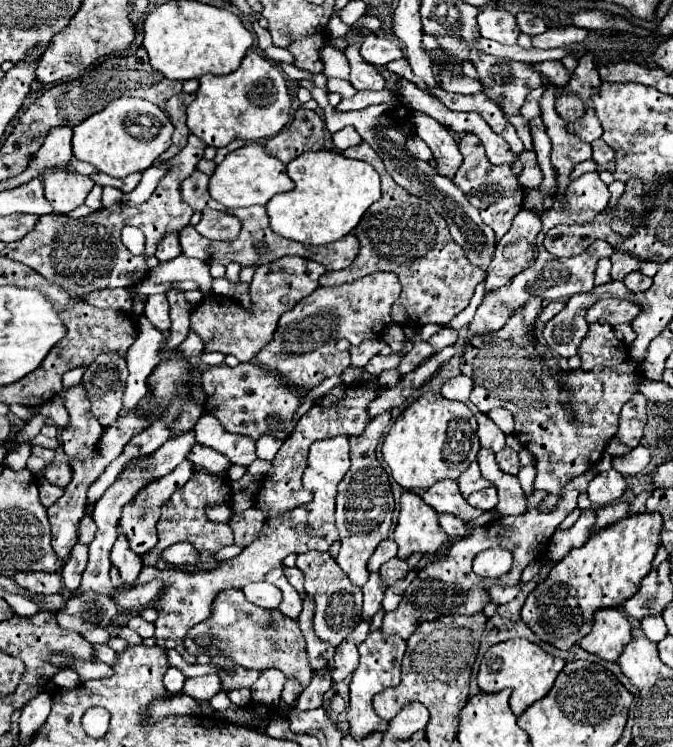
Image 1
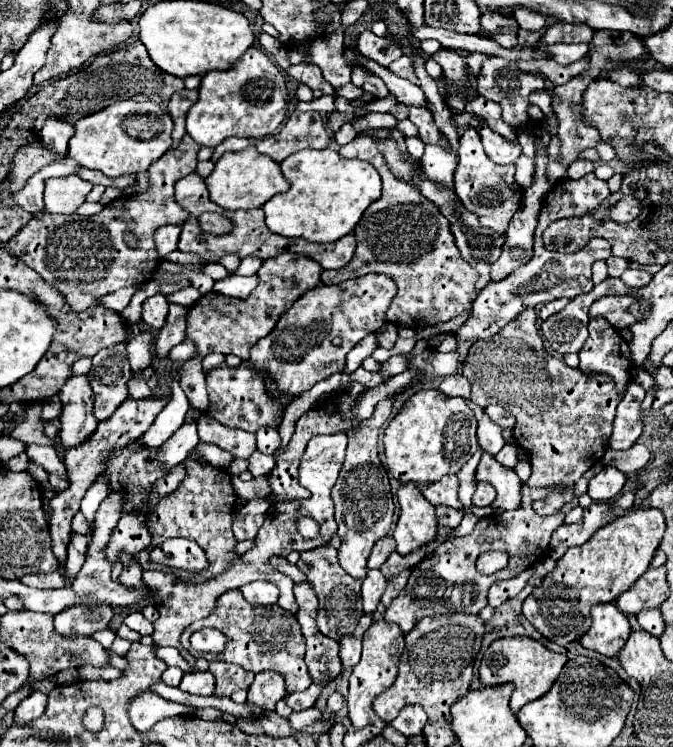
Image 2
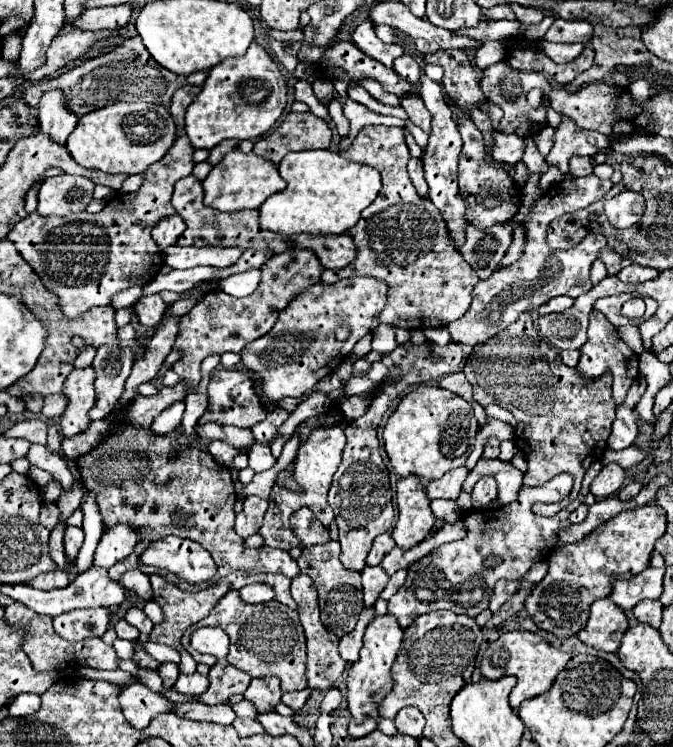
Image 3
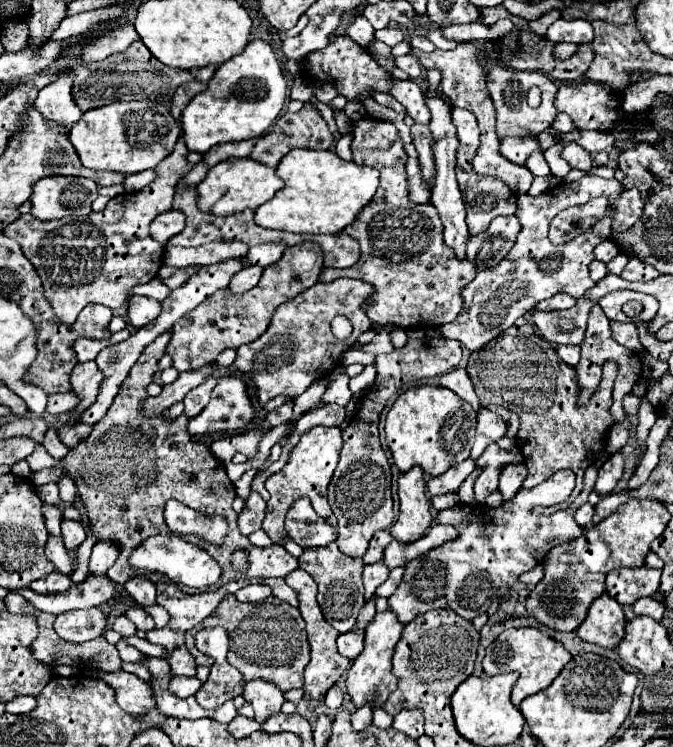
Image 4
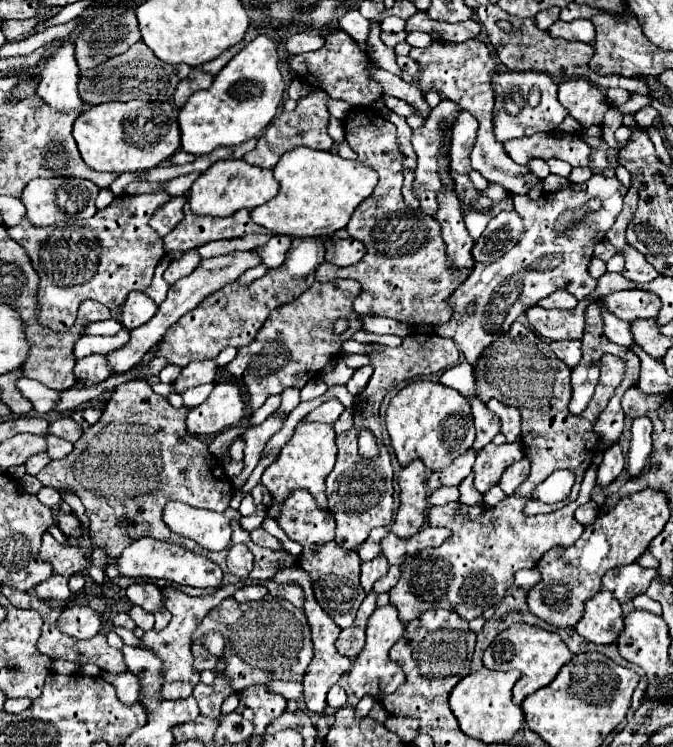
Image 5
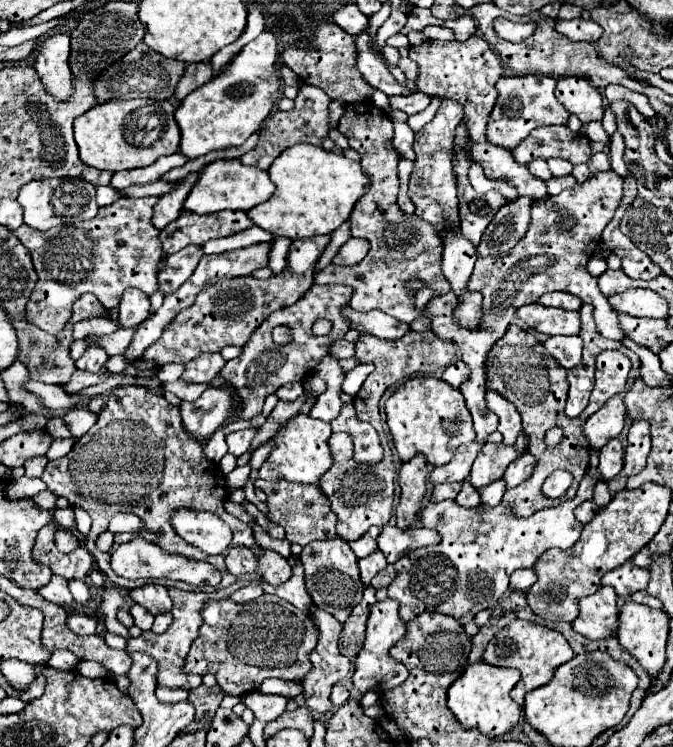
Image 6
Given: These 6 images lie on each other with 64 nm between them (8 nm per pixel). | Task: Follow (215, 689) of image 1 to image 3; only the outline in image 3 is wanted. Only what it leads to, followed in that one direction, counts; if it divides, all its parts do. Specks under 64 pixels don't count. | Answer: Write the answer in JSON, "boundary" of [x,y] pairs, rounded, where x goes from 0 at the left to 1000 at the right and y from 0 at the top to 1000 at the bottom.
{"boundary":[[[288,900],[288,902],[267,902],[259,924],[270,926],[270,929],[297,932],[297,929],[303,929],[309,924],[309,918],[312,918],[312,908],[303,905],[303,902]]]}

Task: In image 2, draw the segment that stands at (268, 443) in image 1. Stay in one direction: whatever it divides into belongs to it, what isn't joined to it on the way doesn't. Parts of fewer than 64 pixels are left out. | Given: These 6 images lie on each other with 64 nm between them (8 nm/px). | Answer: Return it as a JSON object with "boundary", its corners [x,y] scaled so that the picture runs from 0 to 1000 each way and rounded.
{"boundary":[[[386,573],[380,578],[383,586],[383,605],[389,608],[407,608],[407,602],[416,597],[416,581],[410,573]]]}

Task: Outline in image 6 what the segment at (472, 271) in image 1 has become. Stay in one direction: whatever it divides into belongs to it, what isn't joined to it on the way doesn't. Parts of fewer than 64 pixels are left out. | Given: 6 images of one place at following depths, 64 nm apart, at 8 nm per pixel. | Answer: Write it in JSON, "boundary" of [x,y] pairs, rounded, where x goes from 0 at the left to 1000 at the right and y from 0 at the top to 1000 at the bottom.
{"boundary":[[[553,137],[517,139],[511,155],[502,163],[505,177],[517,185],[520,198],[535,206],[538,225],[553,236],[553,252],[538,262],[520,289],[523,316],[544,319],[550,324],[547,343],[529,356],[484,356],[467,367],[470,380],[517,380],[526,386],[520,402],[523,415],[550,418],[568,415],[594,431],[612,434],[618,426],[639,426],[633,410],[618,415],[618,388],[606,388],[606,375],[627,375],[645,388],[645,396],[669,391],[669,378],[657,367],[657,335],[660,327],[648,313],[648,305],[618,289],[603,289],[591,276],[591,203],[579,195],[585,182],[582,161],[574,150]]]}

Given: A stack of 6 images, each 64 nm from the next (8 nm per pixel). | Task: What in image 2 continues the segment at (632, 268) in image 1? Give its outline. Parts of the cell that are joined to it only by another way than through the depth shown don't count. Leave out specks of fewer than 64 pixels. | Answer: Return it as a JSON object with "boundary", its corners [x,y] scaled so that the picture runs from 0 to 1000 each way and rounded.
{"boundary":[[[906,343],[900,351],[903,351],[903,369],[909,369],[909,372],[924,369],[927,361],[933,361],[933,353],[936,353],[933,348],[918,345],[918,343]]]}

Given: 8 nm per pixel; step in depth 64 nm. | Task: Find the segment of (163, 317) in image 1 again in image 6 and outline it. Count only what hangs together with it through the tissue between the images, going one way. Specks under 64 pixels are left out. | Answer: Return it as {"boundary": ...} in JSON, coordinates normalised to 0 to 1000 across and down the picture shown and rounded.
{"boundary":[[[190,386],[175,415],[175,434],[184,439],[202,439],[223,423],[223,399],[202,386]]]}

